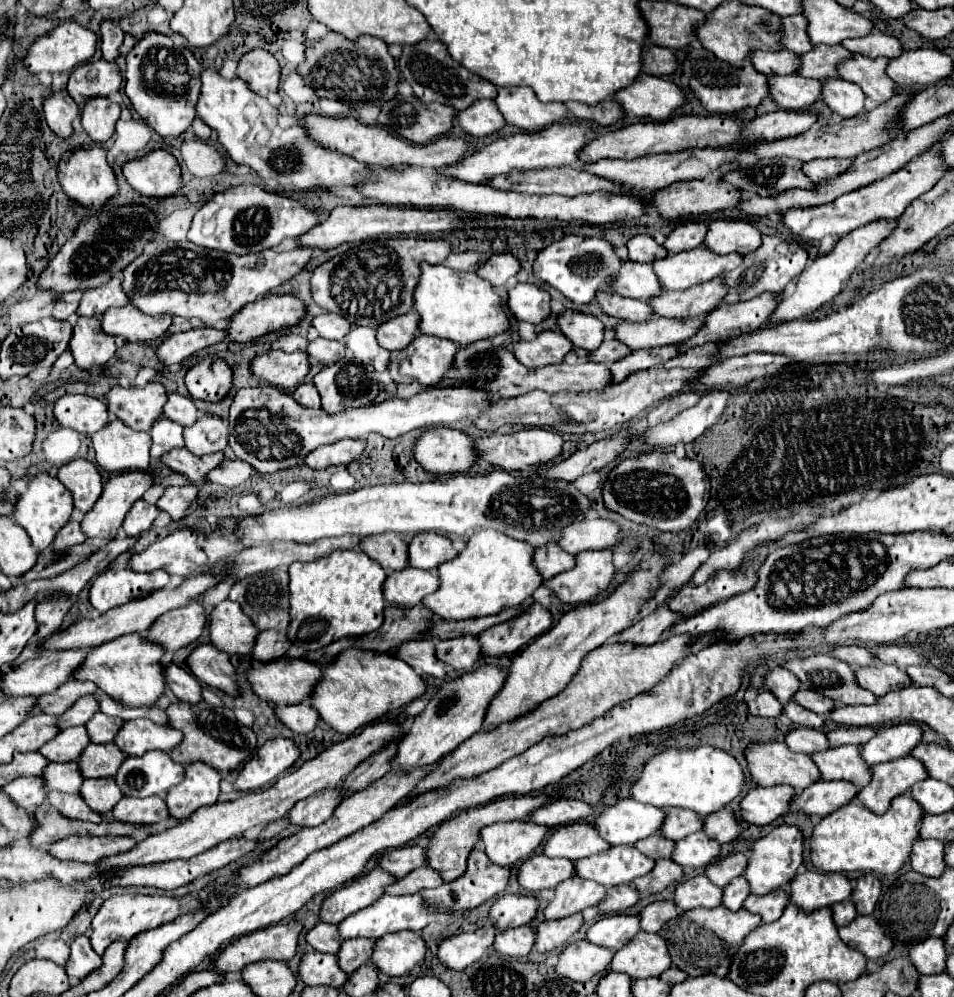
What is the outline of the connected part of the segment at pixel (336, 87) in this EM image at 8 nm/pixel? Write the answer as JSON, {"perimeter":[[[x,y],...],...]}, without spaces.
{"perimeter":[[[328,33],[320,41],[306,41],[306,59],[296,71],[304,83],[318,93],[318,97],[336,99],[356,109],[368,103],[382,105],[386,99],[392,99],[400,81],[396,61],[388,53],[388,45],[370,35],[350,41],[338,33]]]}

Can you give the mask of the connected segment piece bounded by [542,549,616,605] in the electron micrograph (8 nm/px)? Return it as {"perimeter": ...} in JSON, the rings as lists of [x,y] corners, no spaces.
{"perimeter":[[[582,551],[576,555],[576,565],[570,571],[556,575],[554,579],[544,581],[562,603],[580,605],[594,601],[600,593],[604,593],[616,573],[612,565],[612,551]]]}

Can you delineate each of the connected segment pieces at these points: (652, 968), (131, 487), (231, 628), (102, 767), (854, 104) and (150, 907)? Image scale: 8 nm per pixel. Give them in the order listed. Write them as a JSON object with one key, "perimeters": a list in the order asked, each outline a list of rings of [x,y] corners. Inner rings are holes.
{"perimeters":[[[[640,931],[628,945],[614,953],[610,969],[626,973],[632,979],[658,977],[670,967],[670,955],[660,935]]],[[[126,471],[126,473],[118,473],[118,475],[110,477],[108,483],[104,485],[104,491],[102,491],[100,499],[96,501],[96,505],[82,519],[82,531],[86,533],[86,537],[114,539],[118,527],[122,525],[122,521],[124,521],[126,513],[130,511],[130,507],[134,505],[134,501],[138,501],[152,485],[154,485],[154,479],[146,471]]],[[[226,599],[218,603],[210,613],[210,643],[226,653],[250,653],[254,645],[254,635],[258,629],[242,613],[240,605]]],[[[90,743],[82,751],[78,765],[84,779],[106,779],[116,775],[124,759],[126,759],[126,753],[120,751],[114,743],[102,743],[102,745]]],[[[830,77],[822,81],[822,101],[842,117],[854,117],[862,113],[864,93],[858,85],[848,83],[840,77]]],[[[114,895],[106,899],[92,921],[94,933],[90,941],[94,951],[102,955],[106,947],[114,941],[128,941],[140,931],[154,929],[154,927],[160,927],[162,923],[168,923],[170,919],[176,919],[178,915],[182,915],[182,907],[190,907],[190,899],[194,897],[186,895],[182,901],[176,901],[172,897],[162,897],[162,895]]]]}

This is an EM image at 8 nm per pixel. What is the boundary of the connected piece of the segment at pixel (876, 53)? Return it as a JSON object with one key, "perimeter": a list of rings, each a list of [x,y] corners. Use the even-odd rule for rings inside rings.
{"perimeter":[[[874,31],[866,37],[854,37],[854,39],[846,39],[846,43],[842,43],[844,49],[852,51],[852,53],[860,53],[866,57],[892,57],[898,55],[898,51],[902,51],[902,45],[896,37],[884,35],[880,31]]]}

